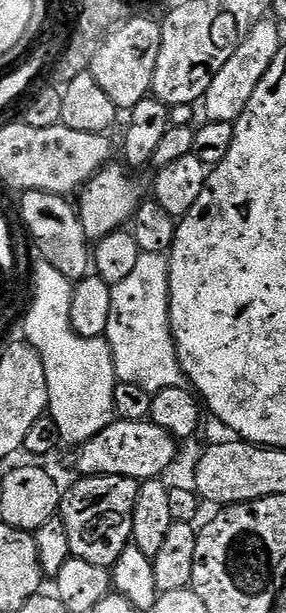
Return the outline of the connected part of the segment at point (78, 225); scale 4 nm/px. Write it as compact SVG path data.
M36 189L23 192L21 197L22 219L44 249L46 260L73 281L87 278L92 269L92 247L73 202L70 203L70 199L63 194L45 193Z

